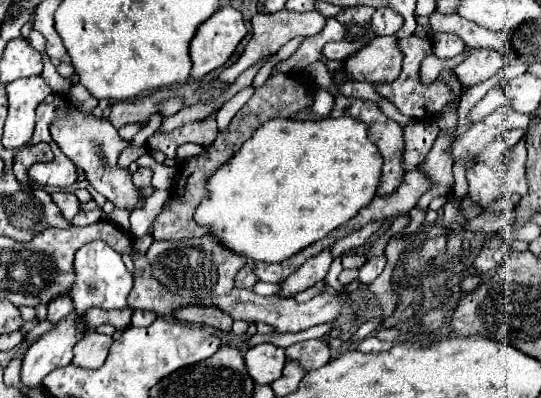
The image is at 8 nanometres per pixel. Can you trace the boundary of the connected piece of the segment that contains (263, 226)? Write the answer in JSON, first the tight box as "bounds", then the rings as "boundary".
{"bounds":[194,117,384,263],"boundary":[[[338,117],[338,119],[306,119],[306,121],[298,121],[298,119],[272,119],[266,121],[242,147],[240,151],[230,159],[228,165],[220,167],[208,181],[208,191],[210,197],[206,201],[200,203],[200,207],[194,213],[194,219],[198,225],[208,225],[210,231],[220,239],[220,243],[224,243],[228,249],[246,255],[250,259],[258,259],[258,261],[268,261],[268,263],[278,263],[284,261],[288,257],[292,257],[294,253],[302,251],[304,247],[308,247],[310,243],[326,237],[330,231],[334,231],[336,227],[340,227],[342,223],[346,223],[348,219],[352,219],[362,207],[368,207],[368,203],[376,197],[376,191],[380,187],[380,175],[382,175],[382,165],[384,165],[384,157],[380,155],[376,143],[370,139],[368,135],[368,125],[360,123],[358,119],[352,117]]]}

